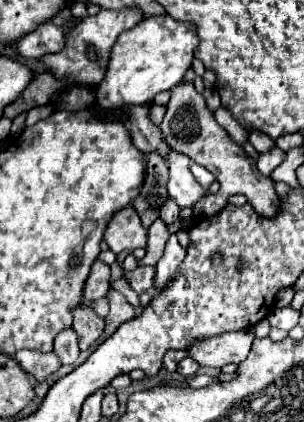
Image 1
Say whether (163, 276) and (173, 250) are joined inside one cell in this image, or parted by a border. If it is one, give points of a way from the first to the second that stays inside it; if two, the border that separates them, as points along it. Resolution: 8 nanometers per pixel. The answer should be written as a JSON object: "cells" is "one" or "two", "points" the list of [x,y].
{"cells":"one","points":[[165,263]]}

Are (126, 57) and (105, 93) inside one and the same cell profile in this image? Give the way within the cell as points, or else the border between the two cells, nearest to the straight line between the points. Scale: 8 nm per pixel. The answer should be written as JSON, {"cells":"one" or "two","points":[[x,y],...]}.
{"cells":"one","points":[[127,73]]}

